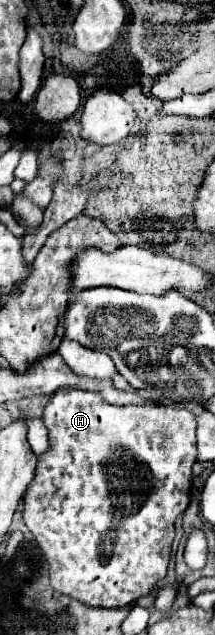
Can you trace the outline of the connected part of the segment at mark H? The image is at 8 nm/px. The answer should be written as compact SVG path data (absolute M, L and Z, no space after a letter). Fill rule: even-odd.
M59 388L43 410L43 422L49 430L49 450L39 456L37 474L23 496L23 520L49 562L51 586L87 606L129 606L167 574L173 524L189 504L197 420L185 408L111 406L95 392Z

